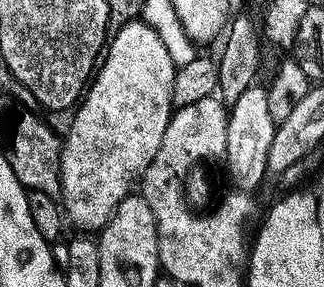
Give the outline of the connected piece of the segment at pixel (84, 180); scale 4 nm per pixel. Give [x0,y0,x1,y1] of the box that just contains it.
[62,20,178,232]

